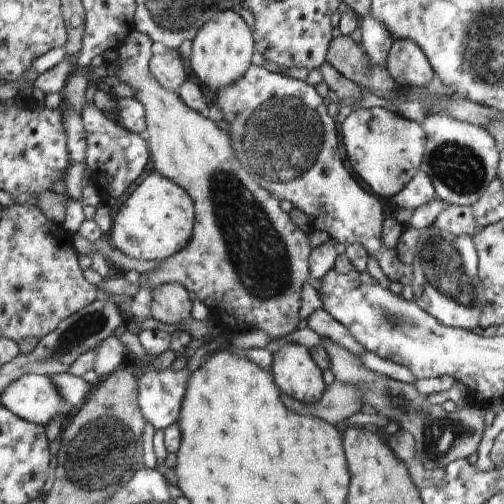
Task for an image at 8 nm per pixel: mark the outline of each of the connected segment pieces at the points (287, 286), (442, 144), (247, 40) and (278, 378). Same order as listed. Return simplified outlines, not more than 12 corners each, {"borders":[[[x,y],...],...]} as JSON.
{"borders":[[[138,28],[117,76],[146,108],[152,166],[192,199],[191,241],[134,285],[300,324],[309,234],[240,164],[229,132],[150,72]],[[428,114],[421,169],[435,198],[471,207],[497,178],[484,127]],[[234,9],[192,39],[191,66],[213,92],[239,80],[255,52]],[[284,343],[270,371],[280,391],[308,404],[327,385],[309,349]]]}

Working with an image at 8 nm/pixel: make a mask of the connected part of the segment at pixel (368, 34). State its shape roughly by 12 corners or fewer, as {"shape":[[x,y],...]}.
{"shape":[[369,12],[361,20],[363,57],[386,68],[394,42]]}

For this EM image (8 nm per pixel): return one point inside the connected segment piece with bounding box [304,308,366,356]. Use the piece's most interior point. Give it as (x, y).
(319, 320)

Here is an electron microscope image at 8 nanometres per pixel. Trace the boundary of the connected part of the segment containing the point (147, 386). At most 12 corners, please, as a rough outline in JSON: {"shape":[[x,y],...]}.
{"shape":[[146,371],[137,401],[148,423],[179,419],[191,371]]}

